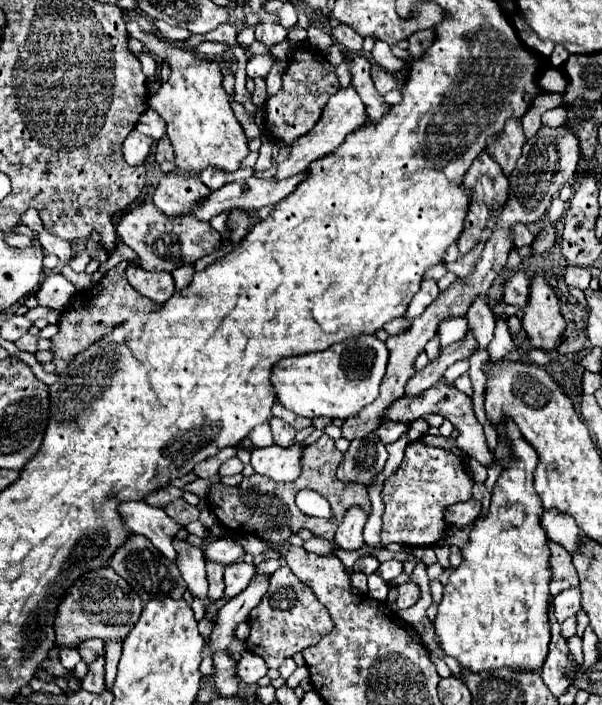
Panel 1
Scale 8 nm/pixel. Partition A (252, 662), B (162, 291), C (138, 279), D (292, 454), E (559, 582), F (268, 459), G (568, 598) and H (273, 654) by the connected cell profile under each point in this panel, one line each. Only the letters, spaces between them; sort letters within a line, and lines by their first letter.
A
B C
D F
E
G
H

